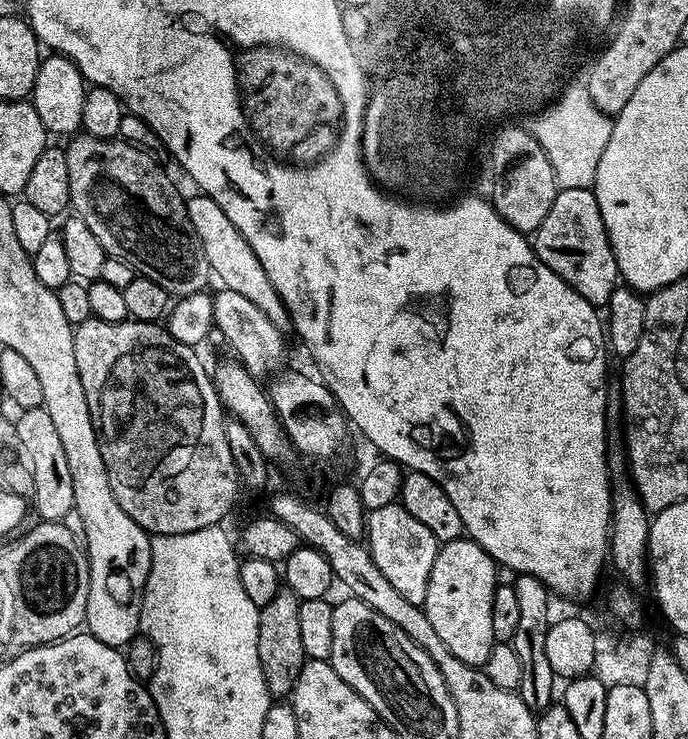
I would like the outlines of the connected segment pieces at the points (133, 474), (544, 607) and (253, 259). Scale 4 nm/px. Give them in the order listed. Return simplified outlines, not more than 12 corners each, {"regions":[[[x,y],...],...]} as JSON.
{"regions":[[[156,322],[75,325],[118,506],[153,537],[240,500],[213,377]],[[517,575],[522,702],[539,714],[554,703],[558,678],[546,659],[548,587]],[[203,194],[190,222],[213,277],[250,298],[276,328],[291,329],[258,254]]]}

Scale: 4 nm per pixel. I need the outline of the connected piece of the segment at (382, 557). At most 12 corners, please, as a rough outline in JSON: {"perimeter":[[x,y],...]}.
{"perimeter":[[398,502],[366,516],[374,566],[423,605],[438,542]]}

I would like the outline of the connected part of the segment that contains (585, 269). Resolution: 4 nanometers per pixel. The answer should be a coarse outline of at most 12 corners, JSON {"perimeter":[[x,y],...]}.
{"perimeter":[[560,188],[530,243],[593,306],[620,271],[592,188]]}

